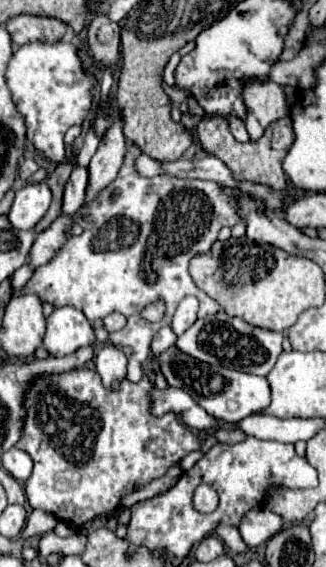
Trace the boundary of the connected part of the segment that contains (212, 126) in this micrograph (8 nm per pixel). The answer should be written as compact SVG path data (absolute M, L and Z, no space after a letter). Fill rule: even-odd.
M203 117L197 125L197 137L201 141L201 147L209 153L219 157L233 173L233 179L237 181L251 181L251 183L261 183L267 185L271 191L285 191L287 187L287 179L283 173L283 159L289 151L289 147L293 145L293 123L289 117L277 119L275 123L271 123L265 131L265 135L257 141L257 143L239 143L235 141L235 137L229 131L229 123L221 117L213 117L207 119Z

